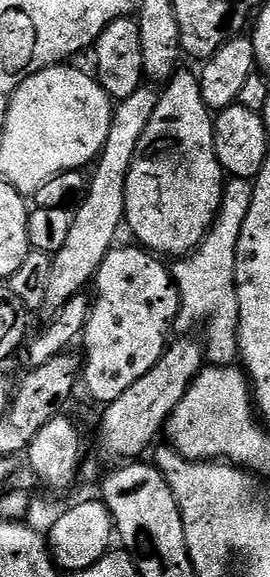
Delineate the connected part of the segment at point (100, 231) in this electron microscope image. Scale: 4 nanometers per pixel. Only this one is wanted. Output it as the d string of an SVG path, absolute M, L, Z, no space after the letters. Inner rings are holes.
M145 83L134 95L122 99L113 108L110 131L106 135L104 150L94 162L88 182L88 194L84 202L75 210L70 227L70 235L62 251L58 251L52 259L50 271L50 287L46 291L47 308L55 311L61 309L71 297L81 292L83 285L93 284L98 267L102 267L102 259L114 247L112 241L116 232L122 229L124 221L124 204L126 203L126 175L132 166L134 151L142 139L142 131L150 124L150 115L160 102L161 90Z

